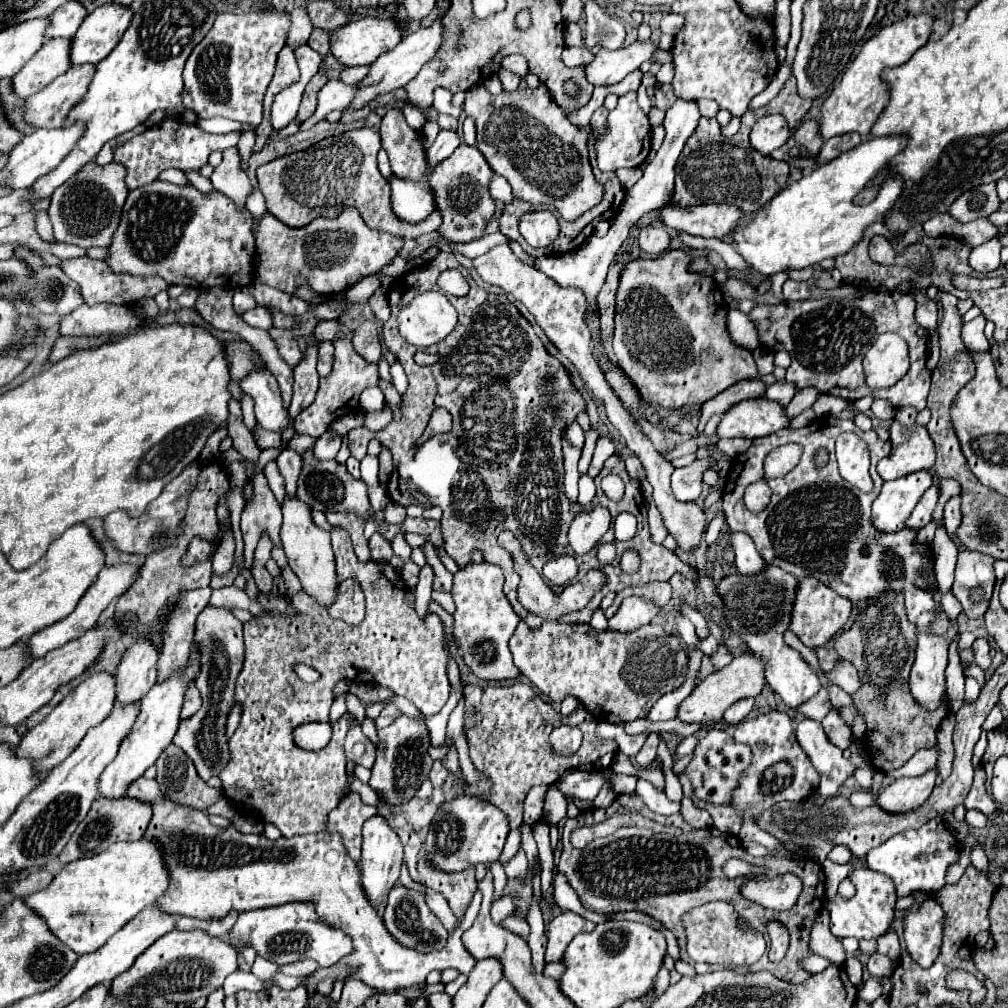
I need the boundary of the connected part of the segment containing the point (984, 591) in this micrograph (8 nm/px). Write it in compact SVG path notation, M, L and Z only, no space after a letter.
M961 550L957 568L955 568L955 582L953 594L961 602L963 612L969 620L977 620L985 616L989 608L995 574L993 574L993 556Z

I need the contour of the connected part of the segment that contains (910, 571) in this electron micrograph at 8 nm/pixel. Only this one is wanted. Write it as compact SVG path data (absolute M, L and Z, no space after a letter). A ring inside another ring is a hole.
M825 416L825 418L817 418L817 422L805 426L805 428L785 428L779 430L775 434L769 434L765 438L755 438L751 440L751 446L747 452L735 456L733 468L727 476L727 484L723 490L723 510L725 510L725 518L731 530L741 530L745 534L749 534L757 546L757 552L763 556L763 560L767 564L773 564L777 568L783 568L785 572L803 578L803 576L813 576L817 580L821 580L823 584L827 584L831 590L835 590L839 596L849 598L853 604L859 602L871 602L875 598L879 598L883 592L903 592L905 596L905 610L907 610L907 618L909 622L913 622L917 626L917 652L915 652L915 664L911 668L911 676L909 676L909 688L913 698L925 706L927 710L935 710L939 700L945 694L945 668L947 668L947 648L953 642L955 634L957 634L957 622L953 622L949 618L949 630L945 634L931 634L929 626L935 622L937 618L937 602L935 602L935 586L929 588L919 588L915 586L919 580L925 580L925 566L927 566L927 552L929 546L917 542L917 530L899 530L893 534L877 534L877 530L873 530L873 522L871 522L871 504L877 498L877 492L883 486L883 478L877 474L875 464L885 458L891 452L891 442L883 442L875 430L869 432L861 432L853 420L839 420L835 416ZM841 432L855 432L869 448L871 454L871 478L875 482L875 490L871 494L863 494L861 490L857 490L855 486L851 486L847 480L843 480L839 476L837 470L837 460L835 460L835 440ZM785 442L797 442L803 446L803 456L799 460L799 464L785 474L783 478L773 478L767 480L769 488L773 490L771 494L771 502L767 504L767 508L763 512L751 512L745 508L743 504L743 492L751 482L757 482L759 478L765 478L763 474L763 458L765 454L769 454L773 448L785 444ZM817 448L827 448L829 450L829 464L823 470L813 470L813 454Z

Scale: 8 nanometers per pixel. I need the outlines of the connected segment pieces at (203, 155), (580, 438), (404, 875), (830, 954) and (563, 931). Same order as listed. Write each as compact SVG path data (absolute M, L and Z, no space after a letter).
M163 120L159 126L151 126L141 136L127 140L123 146L115 150L115 160L127 168L127 188L135 190L159 178L159 174L167 168L187 170L201 170L207 164L207 158L213 150L225 150L229 146L237 146L241 132L229 134L207 134L199 126L189 126L183 120Z
M577 421L568 426L566 436L572 445L584 445L585 434Z
M404 863L402 864L402 867L401 867L401 873L400 873L399 880L401 881L403 886L409 889L417 890L419 893L422 893L424 897L426 897L424 886L421 883L412 881L409 875L407 866Z
M823 908L821 914L817 916L813 930L815 930L815 938L811 938L811 950L819 956L825 956L833 962L843 964L845 962L845 950L829 930L829 910L827 908Z
M561 912L559 916L555 916L547 928L547 936L549 936L549 944L547 944L547 954L545 960L547 962L557 962L563 958L565 948L569 946L569 942L581 934L581 932L591 932L595 928L593 922L585 920L583 916L575 914L575 912Z

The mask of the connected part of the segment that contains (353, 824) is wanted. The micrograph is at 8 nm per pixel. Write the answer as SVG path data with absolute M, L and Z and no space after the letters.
M349 792L341 804L329 812L325 832L339 832L343 838L343 846L349 856L359 862L361 860L361 826L367 818L375 816L379 806L369 806L361 800L357 792Z

